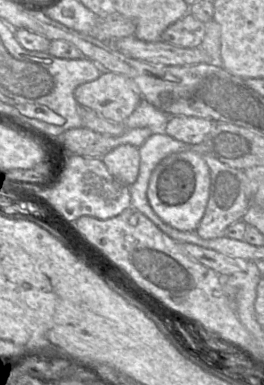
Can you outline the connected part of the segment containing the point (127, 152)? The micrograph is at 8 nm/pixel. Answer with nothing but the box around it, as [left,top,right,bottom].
[102,144,140,185]

